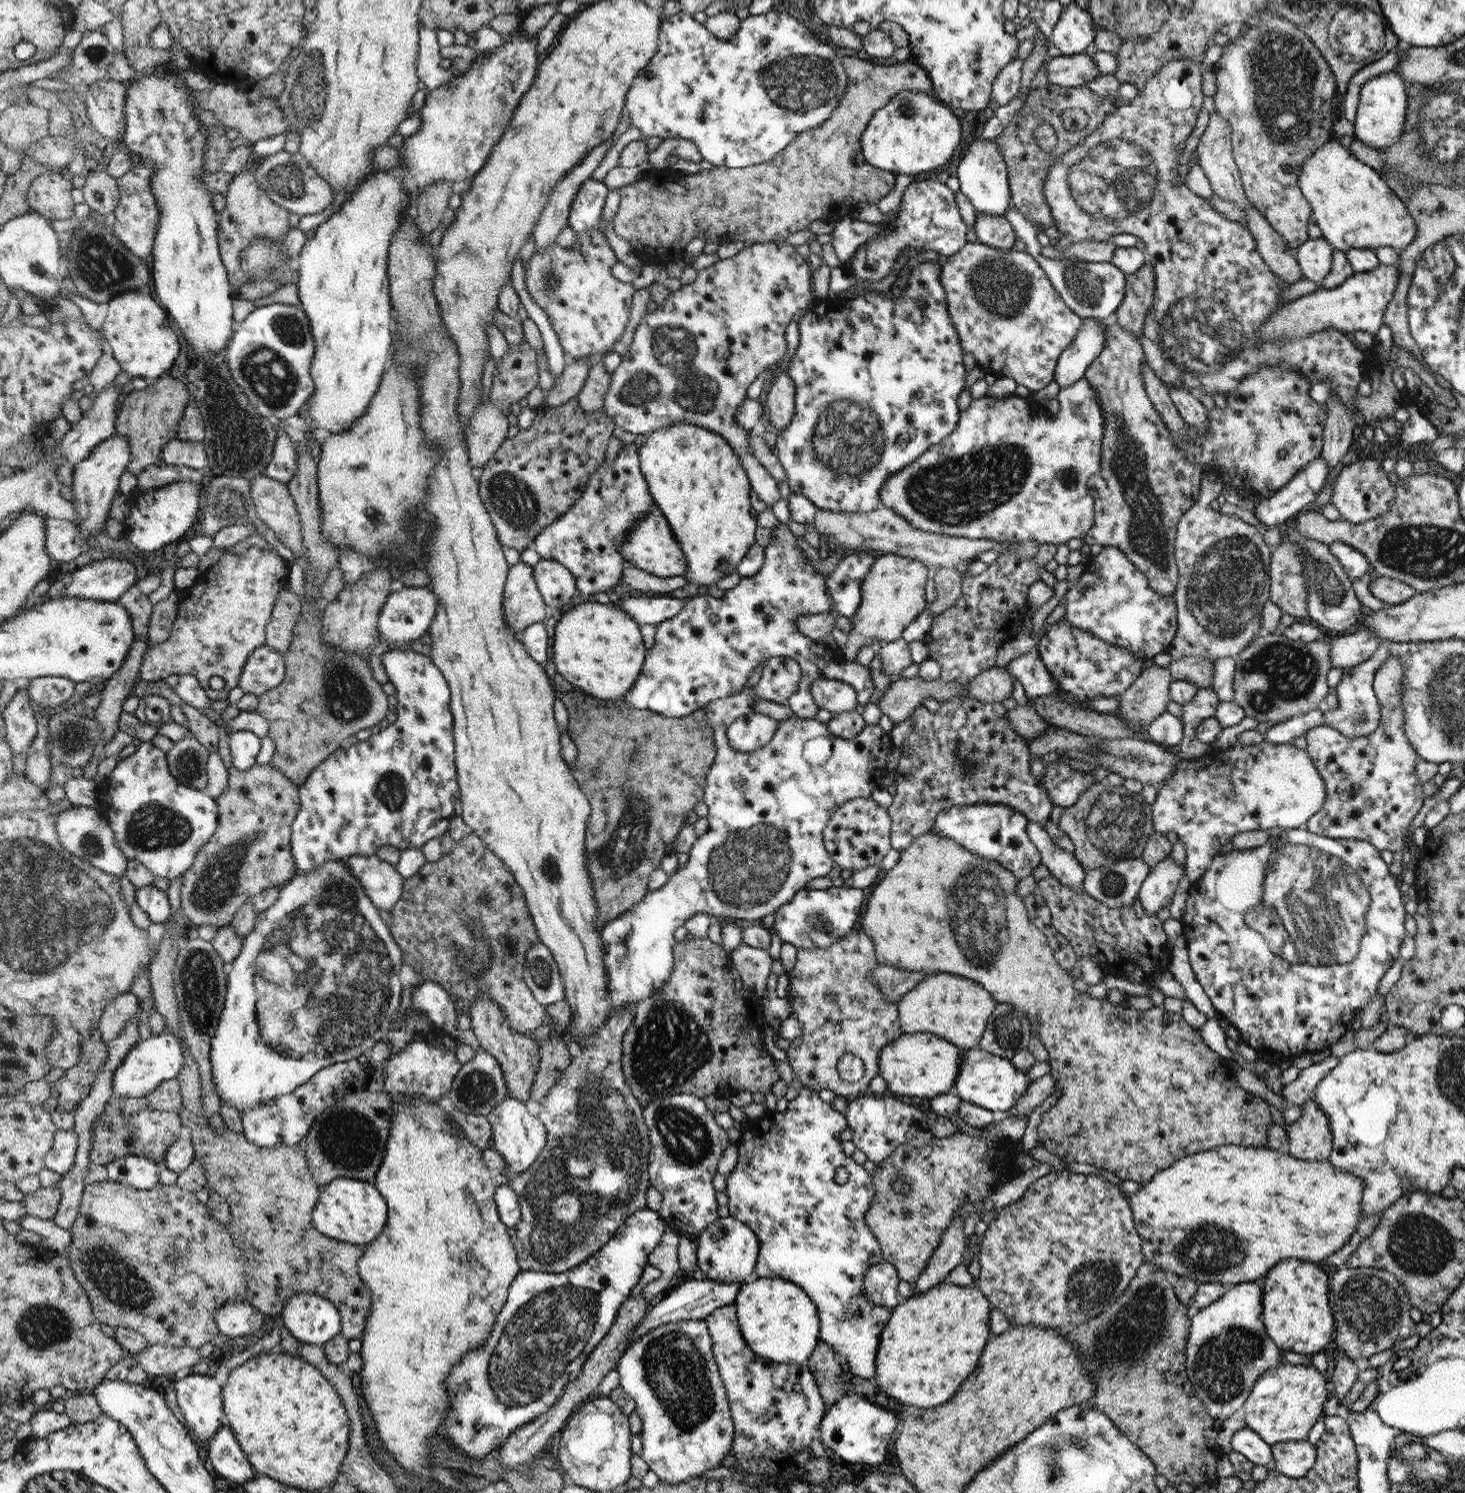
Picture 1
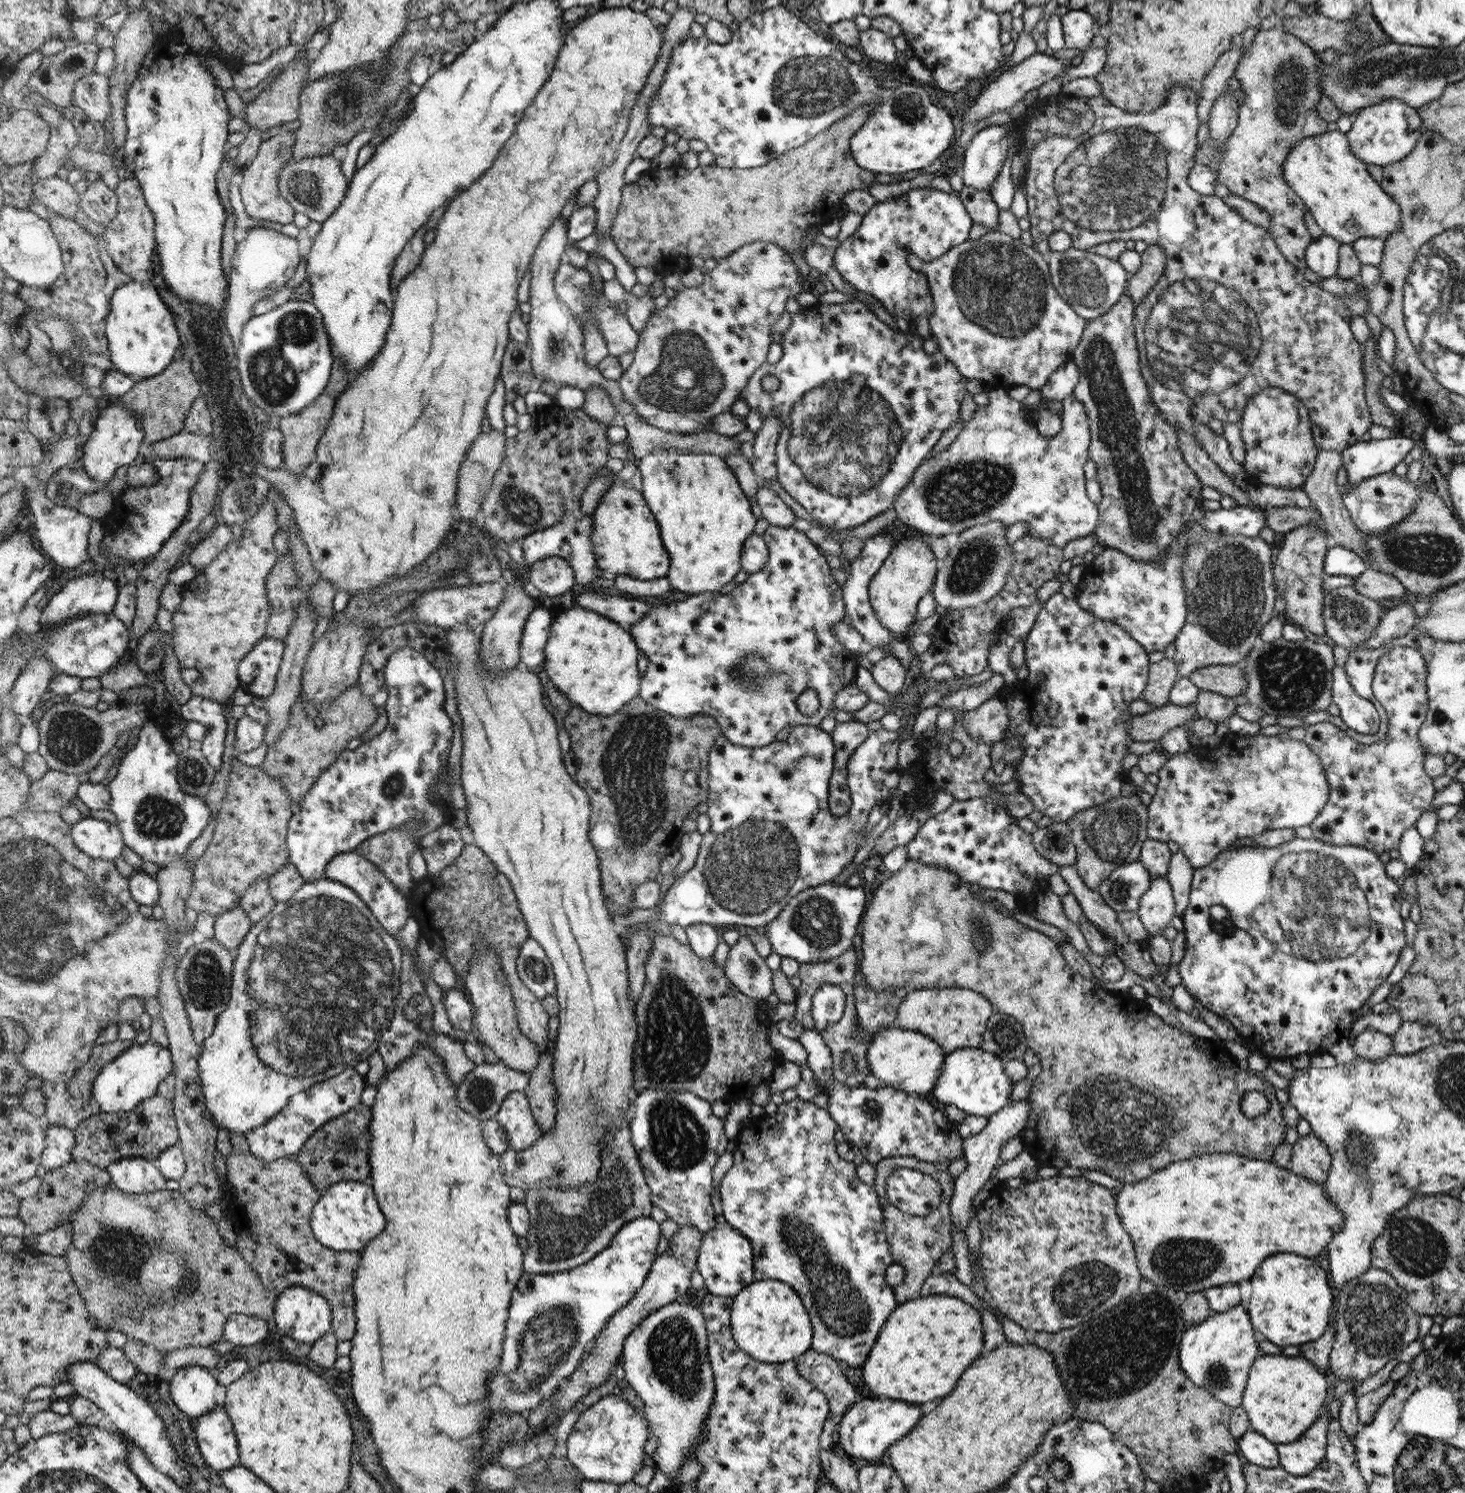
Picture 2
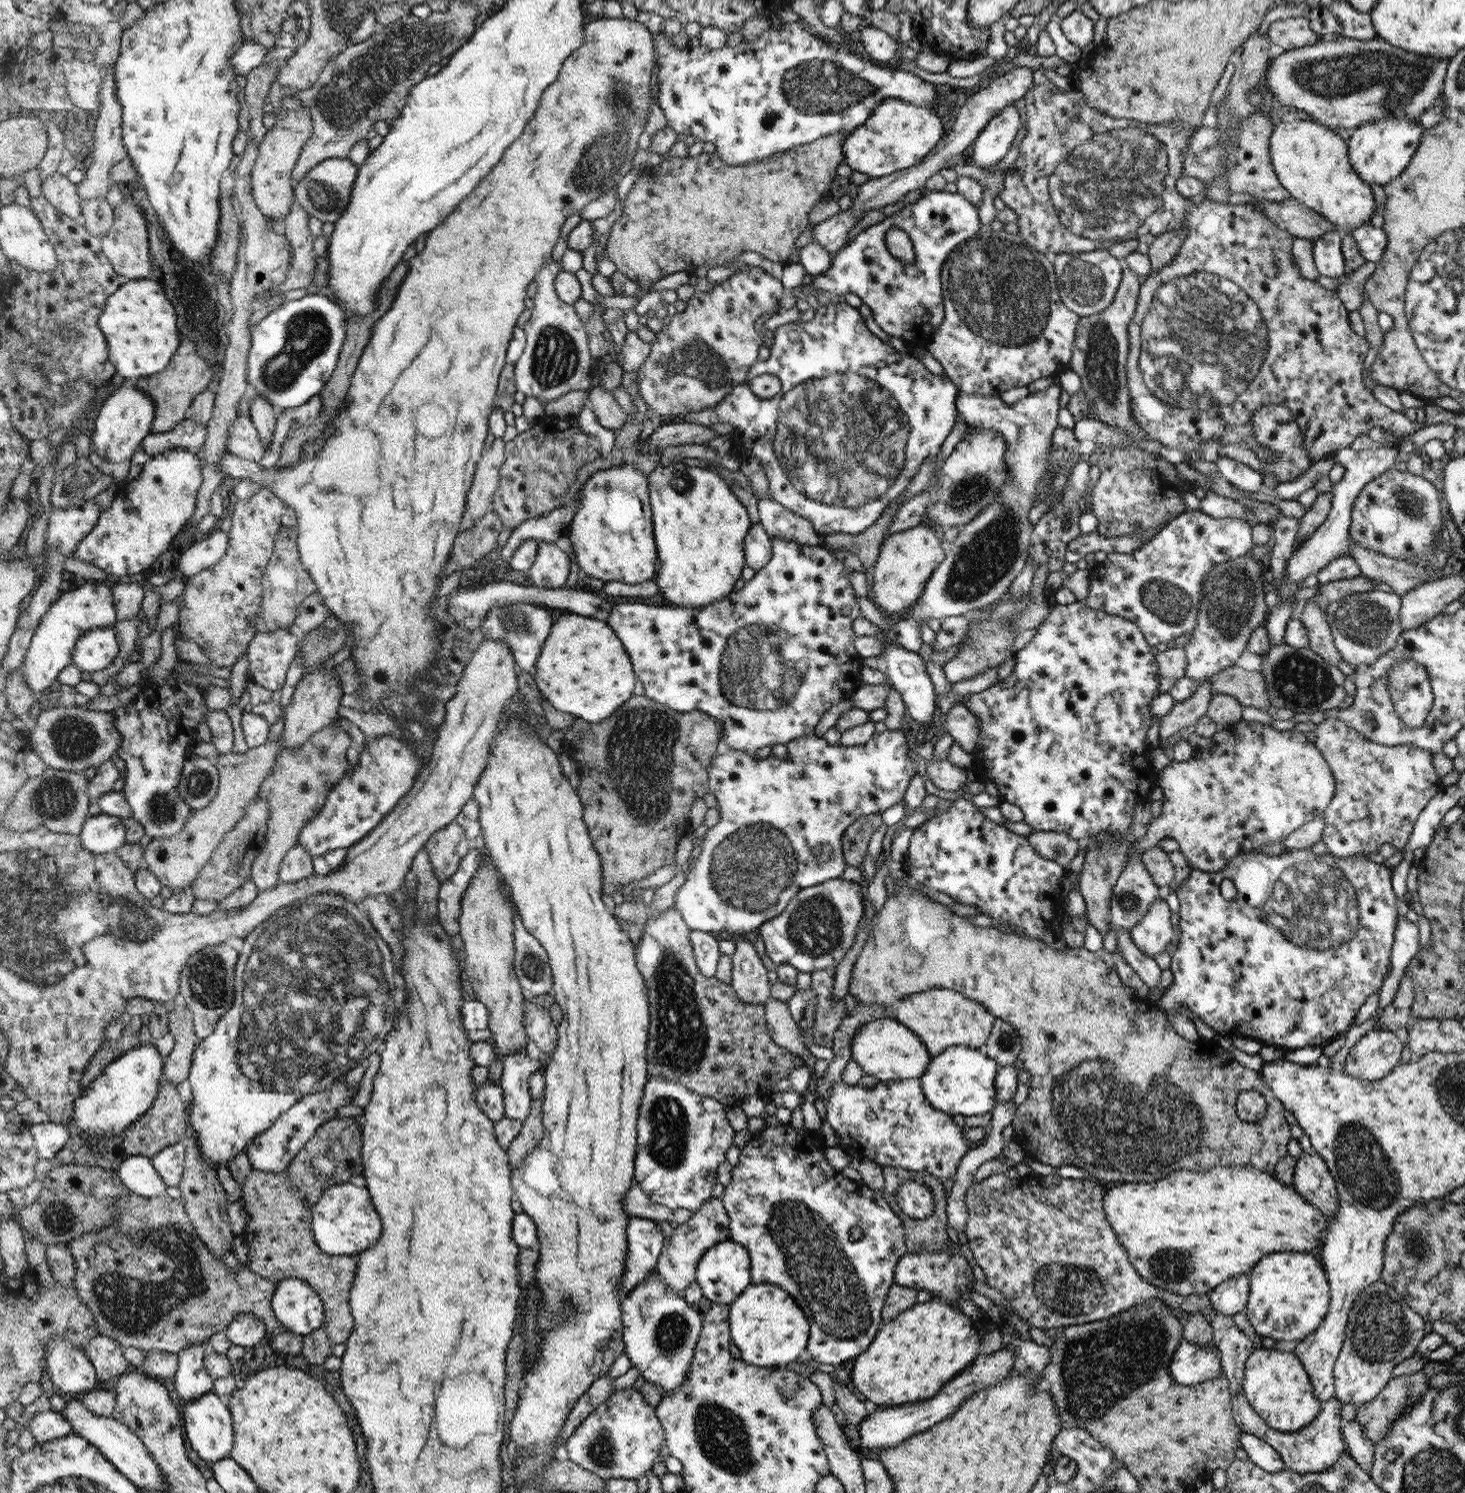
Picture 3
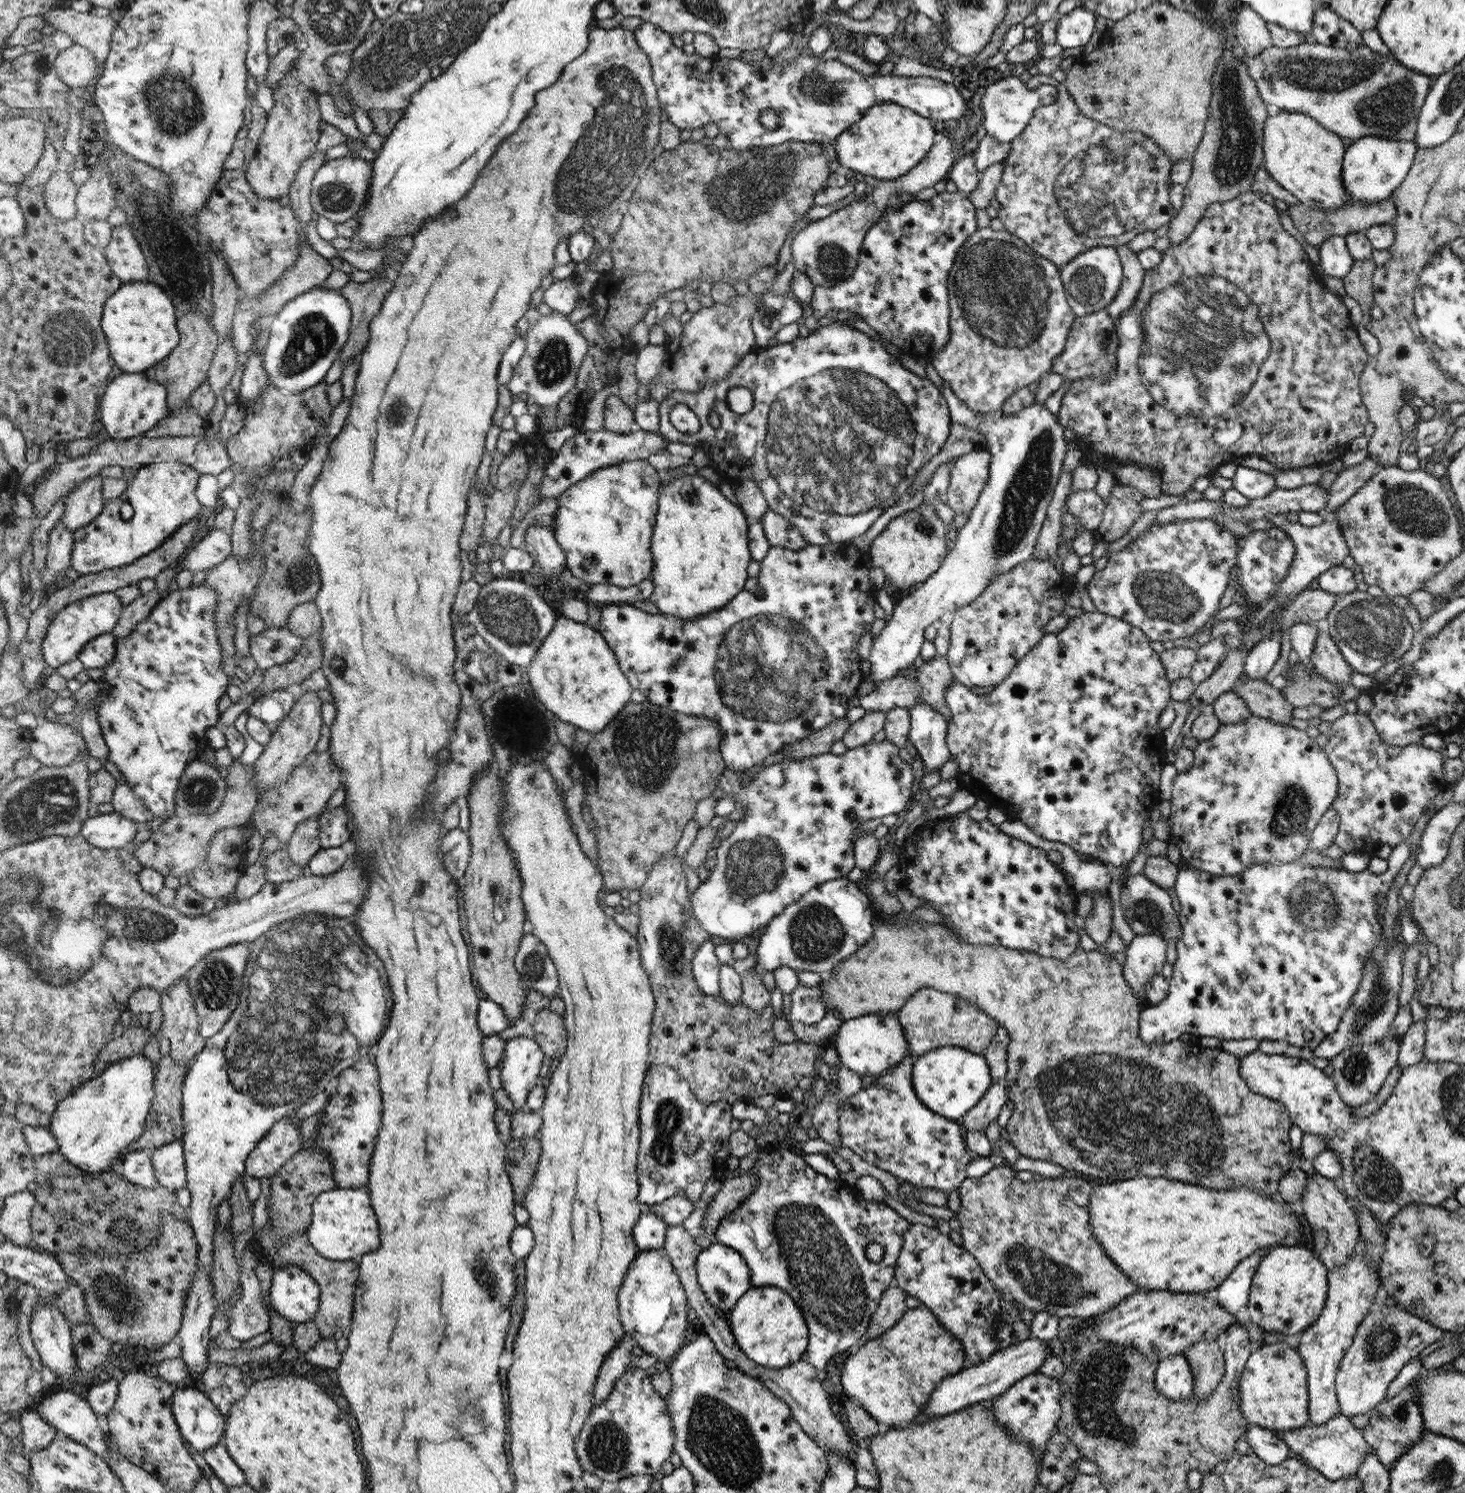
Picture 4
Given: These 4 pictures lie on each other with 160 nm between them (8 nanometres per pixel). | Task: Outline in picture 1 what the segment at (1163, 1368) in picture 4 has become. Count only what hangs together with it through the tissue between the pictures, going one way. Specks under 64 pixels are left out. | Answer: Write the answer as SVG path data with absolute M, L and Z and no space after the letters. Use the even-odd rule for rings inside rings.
M1254 1281L1231 1285L1216 1302L1190 1314L1186 1372L1209 1415L1219 1422L1240 1415L1254 1381L1270 1367L1286 1362L1264 1328L1262 1293L1261 1286Z

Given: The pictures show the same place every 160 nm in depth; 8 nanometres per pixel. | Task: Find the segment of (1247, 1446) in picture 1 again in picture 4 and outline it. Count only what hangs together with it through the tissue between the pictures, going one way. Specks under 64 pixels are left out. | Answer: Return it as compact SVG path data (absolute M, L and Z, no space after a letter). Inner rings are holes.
M1252 1424L1248 1425L1245 1435L1254 1455L1268 1466L1280 1466L1290 1457L1289 1446L1273 1430Z

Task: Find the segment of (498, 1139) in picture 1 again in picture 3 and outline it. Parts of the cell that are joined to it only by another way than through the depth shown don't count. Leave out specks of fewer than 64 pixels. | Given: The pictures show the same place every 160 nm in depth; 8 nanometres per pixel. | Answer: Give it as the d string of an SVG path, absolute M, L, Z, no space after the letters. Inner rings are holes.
M527 1050L504 1055L501 1060L503 1072L499 1085L503 1090L504 1116L523 1122L531 1113L530 1080L540 1070L540 1061L534 1060Z

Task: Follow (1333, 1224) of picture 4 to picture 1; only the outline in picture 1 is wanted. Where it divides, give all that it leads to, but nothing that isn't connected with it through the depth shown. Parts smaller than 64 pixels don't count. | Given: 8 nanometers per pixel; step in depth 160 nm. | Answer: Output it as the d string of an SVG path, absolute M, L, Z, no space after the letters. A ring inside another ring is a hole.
M1311 1098L1303 1104L1302 1117L1286 1128L1286 1146L1290 1156L1298 1160L1329 1160L1333 1136L1328 1117Z

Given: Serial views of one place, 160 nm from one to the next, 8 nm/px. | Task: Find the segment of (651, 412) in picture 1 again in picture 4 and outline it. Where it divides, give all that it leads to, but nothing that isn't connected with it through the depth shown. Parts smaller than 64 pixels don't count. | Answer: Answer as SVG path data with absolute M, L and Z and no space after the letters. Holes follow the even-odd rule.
M752 292L744 296L736 294L734 301L716 301L712 307L703 307L692 315L688 323L682 324L682 335L680 337L669 337L663 344L665 355L663 366L659 376L655 376L652 386L649 389L650 397L658 401L659 404L676 389L687 392L698 392L706 383L721 381L725 376L754 348L758 338L754 338L752 332L751 316L755 314L757 306L760 304L760 296ZM768 510L760 522L771 547L797 551L809 545L796 526L790 525L790 522L786 521L782 515L774 511Z

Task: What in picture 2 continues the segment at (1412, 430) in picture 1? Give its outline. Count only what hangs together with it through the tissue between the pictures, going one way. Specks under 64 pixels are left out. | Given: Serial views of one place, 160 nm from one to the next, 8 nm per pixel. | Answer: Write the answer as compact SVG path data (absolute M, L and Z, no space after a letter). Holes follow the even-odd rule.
M1402 430L1388 439L1361 439L1345 448L1341 451L1348 478L1345 488L1358 486L1364 478L1392 472L1414 445L1413 432Z

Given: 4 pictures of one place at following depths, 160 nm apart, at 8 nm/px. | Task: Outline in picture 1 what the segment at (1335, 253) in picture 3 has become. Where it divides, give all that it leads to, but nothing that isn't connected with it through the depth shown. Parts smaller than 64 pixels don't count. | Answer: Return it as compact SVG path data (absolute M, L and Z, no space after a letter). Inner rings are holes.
M1324 238L1308 239L1294 250L1304 278L1320 283L1328 276L1333 263L1332 245Z

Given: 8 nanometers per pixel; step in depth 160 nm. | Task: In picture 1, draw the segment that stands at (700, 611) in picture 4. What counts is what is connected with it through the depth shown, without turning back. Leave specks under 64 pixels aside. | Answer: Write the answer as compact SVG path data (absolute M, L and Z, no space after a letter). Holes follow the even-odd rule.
M675 422L648 434L638 448L639 463L646 476L648 488L656 507L668 518L668 525L680 542L680 549L688 558L688 584L711 586L734 573L740 560L756 544L756 518L750 514L750 484L739 455L718 432L712 432L695 424Z

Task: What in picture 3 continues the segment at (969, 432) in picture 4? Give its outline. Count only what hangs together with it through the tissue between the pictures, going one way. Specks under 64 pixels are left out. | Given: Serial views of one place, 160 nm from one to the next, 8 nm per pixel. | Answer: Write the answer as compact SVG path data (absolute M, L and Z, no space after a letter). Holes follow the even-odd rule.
M892 500L884 514L876 522L860 534L835 533L824 536L825 546L836 549L846 549L856 554L863 567L871 570L879 556L884 536L887 534L892 519L898 513L899 506Z

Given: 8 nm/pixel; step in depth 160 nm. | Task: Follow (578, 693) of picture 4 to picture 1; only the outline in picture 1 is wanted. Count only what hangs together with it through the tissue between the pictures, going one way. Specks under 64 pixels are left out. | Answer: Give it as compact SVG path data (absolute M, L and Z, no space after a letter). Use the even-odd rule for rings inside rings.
M580 603L552 622L554 656L551 668L575 688L597 701L623 699L643 672L647 654L640 625L617 604Z

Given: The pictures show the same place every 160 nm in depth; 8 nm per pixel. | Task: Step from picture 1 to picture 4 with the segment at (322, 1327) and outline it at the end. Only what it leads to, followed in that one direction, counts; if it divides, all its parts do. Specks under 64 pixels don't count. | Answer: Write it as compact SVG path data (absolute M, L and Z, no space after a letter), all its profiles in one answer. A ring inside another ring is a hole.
M286 1264L273 1272L270 1300L275 1312L293 1324L314 1320L322 1292L308 1271Z

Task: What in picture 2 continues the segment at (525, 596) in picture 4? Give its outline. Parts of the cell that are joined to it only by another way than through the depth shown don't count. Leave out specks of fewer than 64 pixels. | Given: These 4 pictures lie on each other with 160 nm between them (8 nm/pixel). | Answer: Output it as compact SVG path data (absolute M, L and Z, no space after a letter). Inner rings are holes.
M542 604L527 616L523 629L522 662L525 668L533 669L544 662L544 646L547 646L548 634L551 634L552 614L542 610Z

